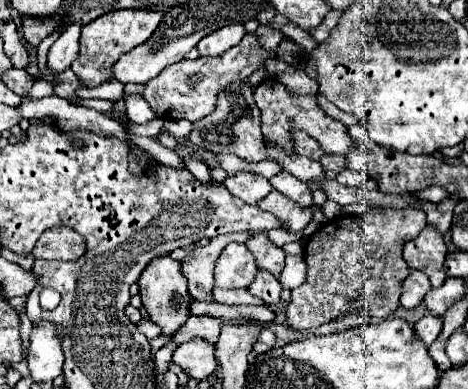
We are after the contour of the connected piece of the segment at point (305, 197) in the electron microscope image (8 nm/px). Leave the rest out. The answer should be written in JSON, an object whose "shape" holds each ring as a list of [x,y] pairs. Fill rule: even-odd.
{"shape":[[[279,173],[271,179],[271,185],[273,189],[277,189],[279,193],[283,193],[285,197],[293,199],[301,209],[307,209],[313,205],[313,197],[311,197],[311,191],[307,189],[307,185],[303,181],[299,181],[297,177],[289,175],[289,173]]]}

